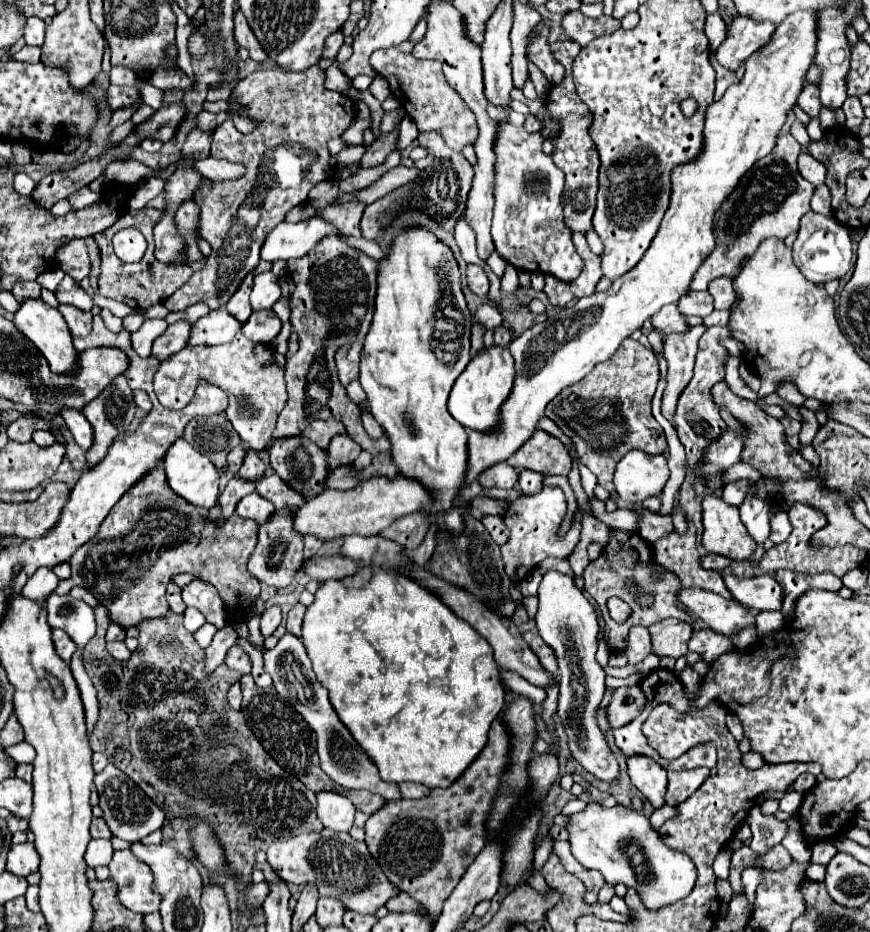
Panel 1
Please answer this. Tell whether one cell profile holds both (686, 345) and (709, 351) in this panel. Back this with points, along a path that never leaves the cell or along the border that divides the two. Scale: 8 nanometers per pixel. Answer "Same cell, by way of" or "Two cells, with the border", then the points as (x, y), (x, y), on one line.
Two cells, with the border (678, 400), (680, 393), (683, 393), (686, 385), (688, 385), (693, 377), (693, 368), (695, 367), (699, 342), (702, 335), (708, 330), (708, 327)

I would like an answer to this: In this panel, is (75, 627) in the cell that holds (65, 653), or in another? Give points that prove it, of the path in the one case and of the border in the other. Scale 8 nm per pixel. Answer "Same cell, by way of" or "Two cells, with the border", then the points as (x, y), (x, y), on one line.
Two cells, with the border (51, 628), (62, 629), (62, 631), (65, 631), (70, 636), (70, 639), (74, 641), (74, 643), (76, 644), (76, 650), (73, 656)

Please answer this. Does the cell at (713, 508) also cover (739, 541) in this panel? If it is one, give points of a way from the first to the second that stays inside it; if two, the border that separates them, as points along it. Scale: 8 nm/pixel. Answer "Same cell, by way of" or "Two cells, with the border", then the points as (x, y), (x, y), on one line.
Same cell, by way of (721, 512)

